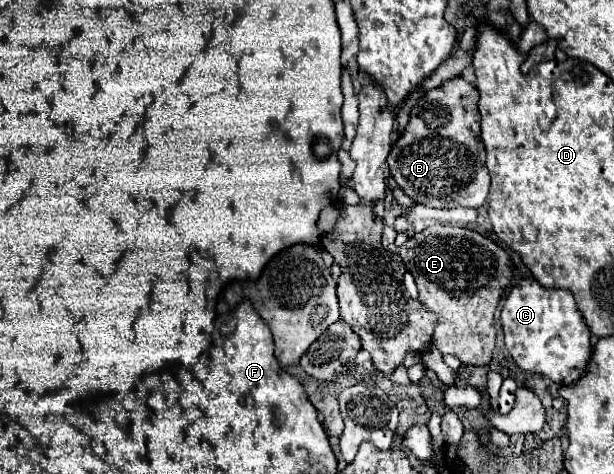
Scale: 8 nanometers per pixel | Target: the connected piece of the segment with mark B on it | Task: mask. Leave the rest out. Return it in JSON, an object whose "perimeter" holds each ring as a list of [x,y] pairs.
{"perimeter":[[[454,77],[442,87],[428,91],[412,109],[406,133],[394,143],[388,165],[398,187],[414,201],[434,209],[472,207],[478,209],[488,199],[490,175],[484,165],[486,151],[480,139],[478,89]]]}

